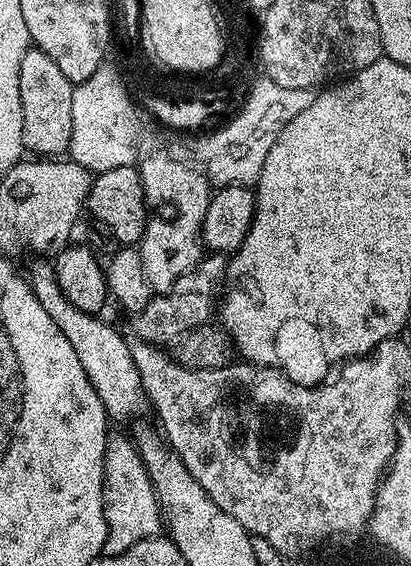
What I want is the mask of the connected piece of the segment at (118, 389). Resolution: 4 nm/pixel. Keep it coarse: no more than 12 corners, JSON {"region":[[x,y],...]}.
{"region":[[33,259],[35,299],[75,347],[110,418],[147,409],[129,341]]}

